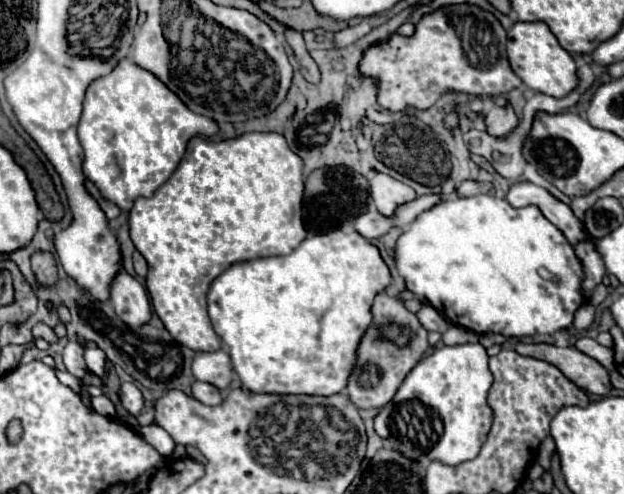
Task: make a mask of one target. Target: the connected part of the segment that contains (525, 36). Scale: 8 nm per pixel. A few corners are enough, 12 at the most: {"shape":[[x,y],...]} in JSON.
{"shape":[[517,21],[507,55],[521,81],[565,97],[575,59],[545,23]]}

